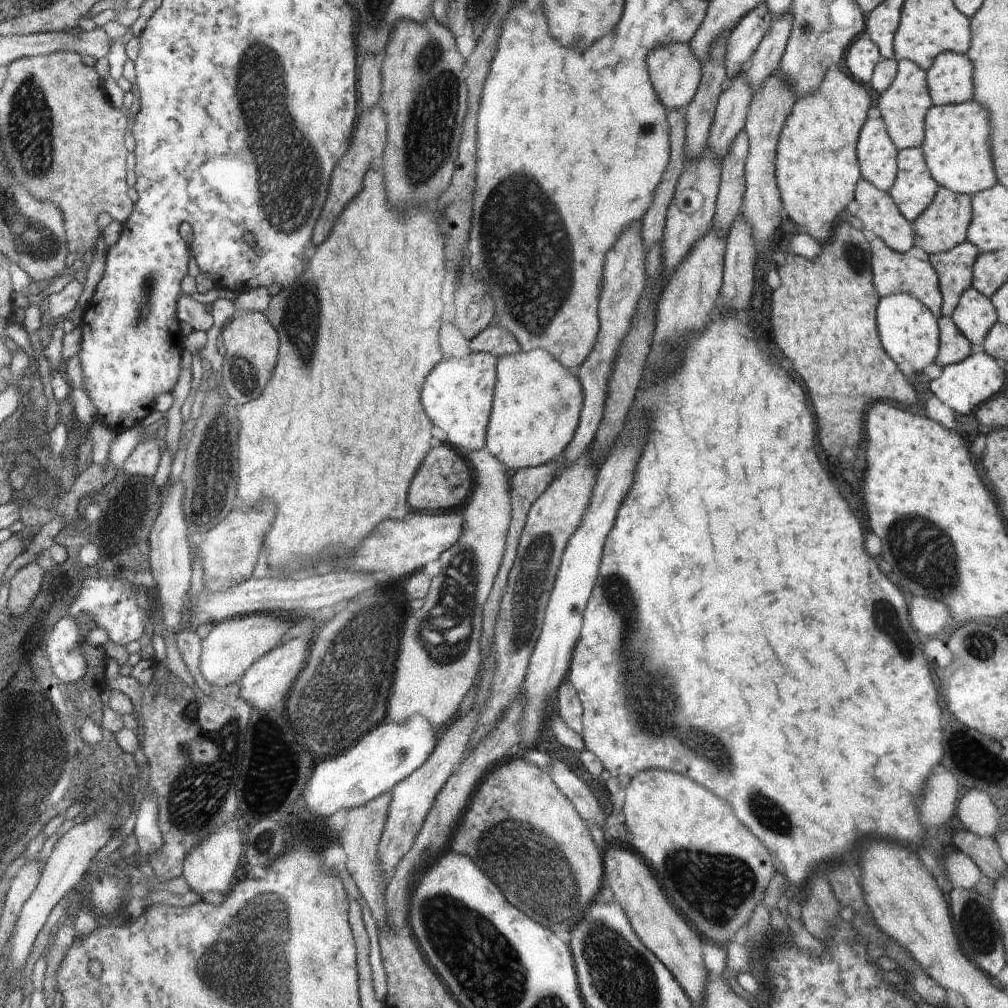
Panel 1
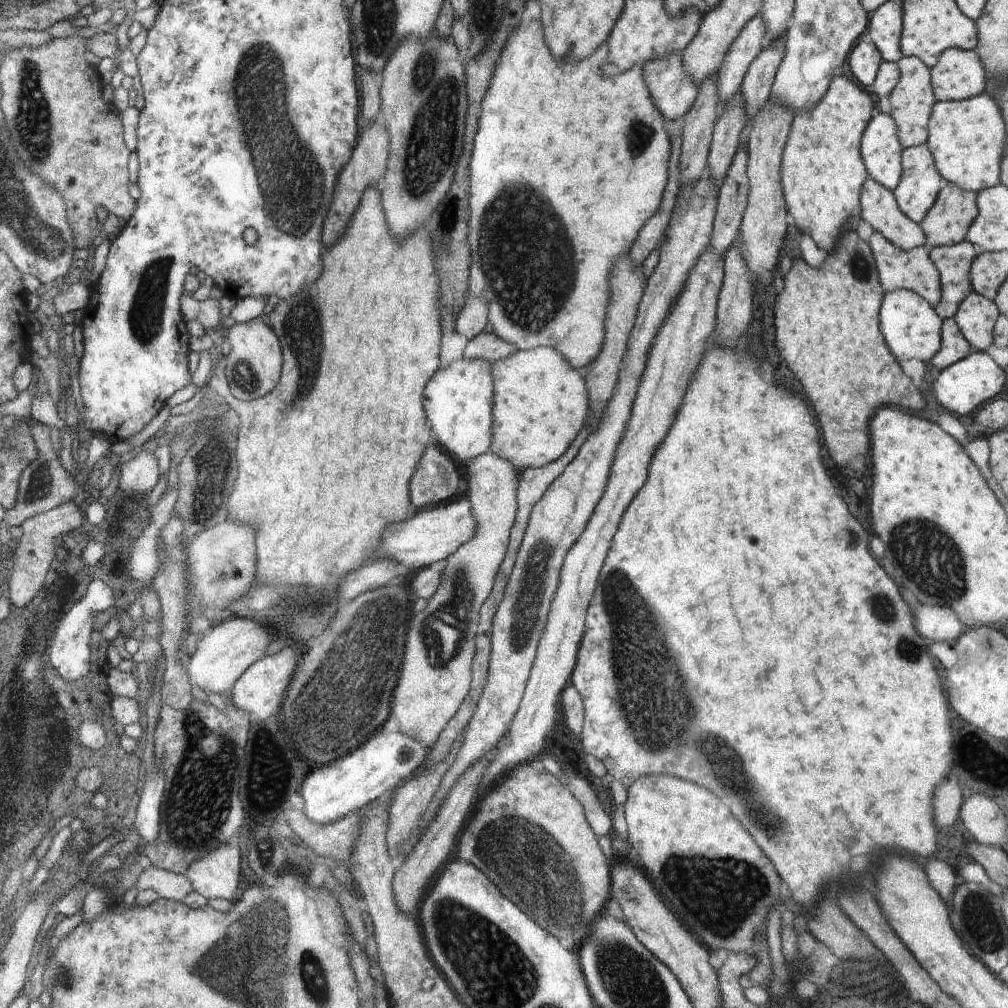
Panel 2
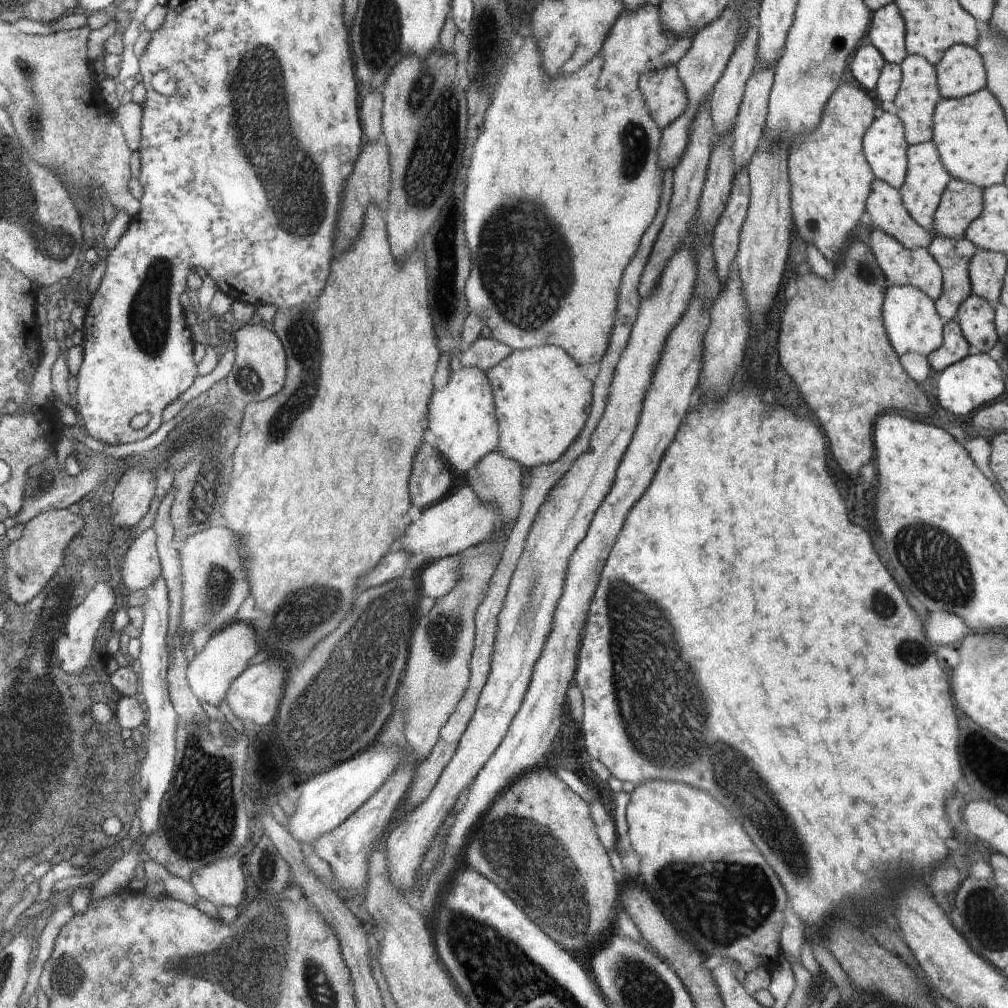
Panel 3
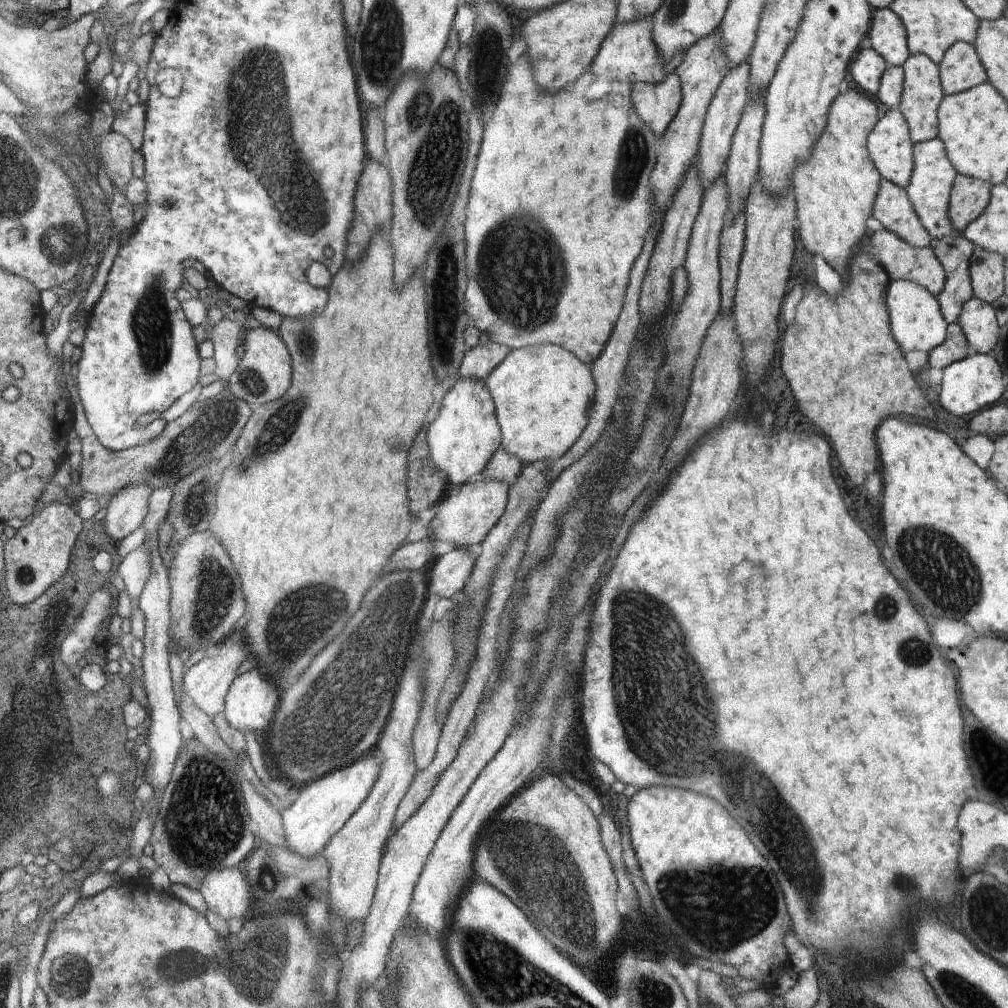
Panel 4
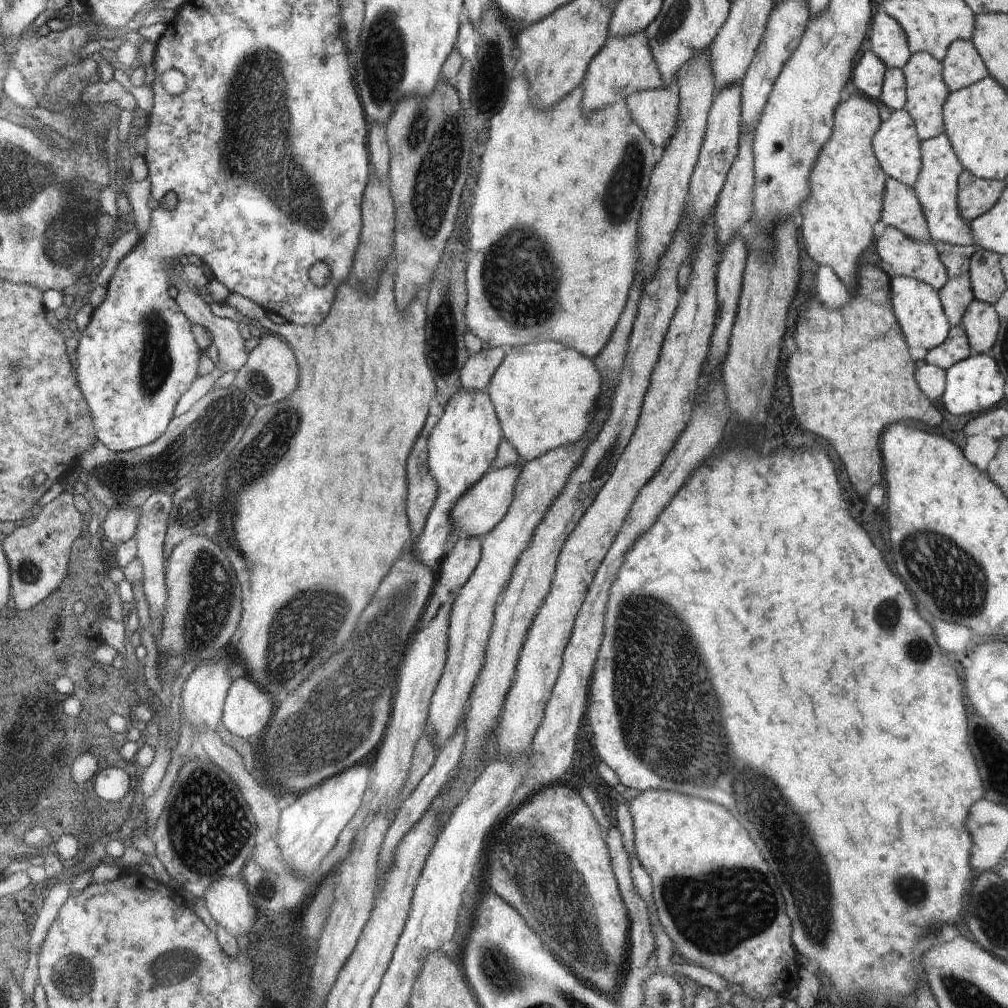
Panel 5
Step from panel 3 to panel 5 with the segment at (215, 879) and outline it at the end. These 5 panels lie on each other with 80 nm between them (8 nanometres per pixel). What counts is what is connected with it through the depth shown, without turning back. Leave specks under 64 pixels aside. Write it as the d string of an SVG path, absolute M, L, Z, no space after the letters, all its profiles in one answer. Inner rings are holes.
M222 876L204 894L210 916L236 937L239 932L250 932L256 919L248 891L241 879Z

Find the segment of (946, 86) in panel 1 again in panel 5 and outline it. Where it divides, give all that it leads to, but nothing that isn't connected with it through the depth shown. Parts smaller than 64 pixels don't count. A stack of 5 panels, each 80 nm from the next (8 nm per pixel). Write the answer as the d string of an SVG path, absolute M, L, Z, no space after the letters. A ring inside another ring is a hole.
M952 41L941 63L943 81L950 93L966 88L989 75L972 41Z

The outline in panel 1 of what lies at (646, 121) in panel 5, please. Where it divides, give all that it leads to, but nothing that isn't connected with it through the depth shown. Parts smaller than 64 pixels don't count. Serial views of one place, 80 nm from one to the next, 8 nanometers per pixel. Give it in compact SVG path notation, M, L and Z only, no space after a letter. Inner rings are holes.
M670 43L657 46L649 54L649 77L654 90L665 103L667 109L679 109L692 102L700 80L700 61L689 43Z

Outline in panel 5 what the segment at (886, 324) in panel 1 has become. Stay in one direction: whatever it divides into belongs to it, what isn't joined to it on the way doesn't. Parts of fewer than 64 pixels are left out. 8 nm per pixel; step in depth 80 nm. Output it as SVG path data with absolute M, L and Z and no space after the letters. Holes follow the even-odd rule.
M904 275L893 276L891 284L893 313L907 345L922 347L928 351L942 344L948 338L951 326L945 315L938 291L925 282Z

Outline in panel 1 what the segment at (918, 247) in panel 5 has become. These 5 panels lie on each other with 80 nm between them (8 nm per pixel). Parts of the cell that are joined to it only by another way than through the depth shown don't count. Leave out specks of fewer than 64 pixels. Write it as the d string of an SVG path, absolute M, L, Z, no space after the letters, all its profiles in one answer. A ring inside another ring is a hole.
M878 237L869 242L869 245L873 253L874 286L878 293L883 297L898 293L910 294L924 304L934 316L942 316L943 298L939 289L939 278L925 250L913 246L908 252L899 253L886 246Z

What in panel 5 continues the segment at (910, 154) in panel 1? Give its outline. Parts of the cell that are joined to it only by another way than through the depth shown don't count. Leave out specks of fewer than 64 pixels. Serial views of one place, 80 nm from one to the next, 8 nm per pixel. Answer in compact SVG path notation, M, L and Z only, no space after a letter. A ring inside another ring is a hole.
M946 133L939 134L921 141L921 169L912 188L922 207L932 242L940 241L960 246L974 245L978 250L980 247L974 242L970 223L961 217L957 205L958 179L963 170L957 154L952 150L950 139Z

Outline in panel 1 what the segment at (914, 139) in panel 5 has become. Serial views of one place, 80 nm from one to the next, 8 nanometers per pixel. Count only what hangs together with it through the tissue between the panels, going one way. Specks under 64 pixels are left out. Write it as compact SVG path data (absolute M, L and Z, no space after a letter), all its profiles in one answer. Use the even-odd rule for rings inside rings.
M870 108L862 125L862 142L857 142L862 179L871 182L878 190L889 192L896 180L897 148L890 140L881 112Z

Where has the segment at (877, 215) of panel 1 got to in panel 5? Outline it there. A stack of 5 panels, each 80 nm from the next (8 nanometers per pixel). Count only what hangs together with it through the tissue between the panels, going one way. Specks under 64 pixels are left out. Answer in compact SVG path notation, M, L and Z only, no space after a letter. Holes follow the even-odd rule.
M887 177L884 187L881 218L884 224L902 231L908 238L930 243L927 222L912 187Z

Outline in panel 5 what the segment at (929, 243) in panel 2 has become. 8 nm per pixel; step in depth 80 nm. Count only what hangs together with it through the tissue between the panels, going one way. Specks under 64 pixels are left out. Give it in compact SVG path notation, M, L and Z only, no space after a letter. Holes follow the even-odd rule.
M964 169L958 179L957 205L961 217L971 223L988 212L1006 188L1004 181L986 180Z

